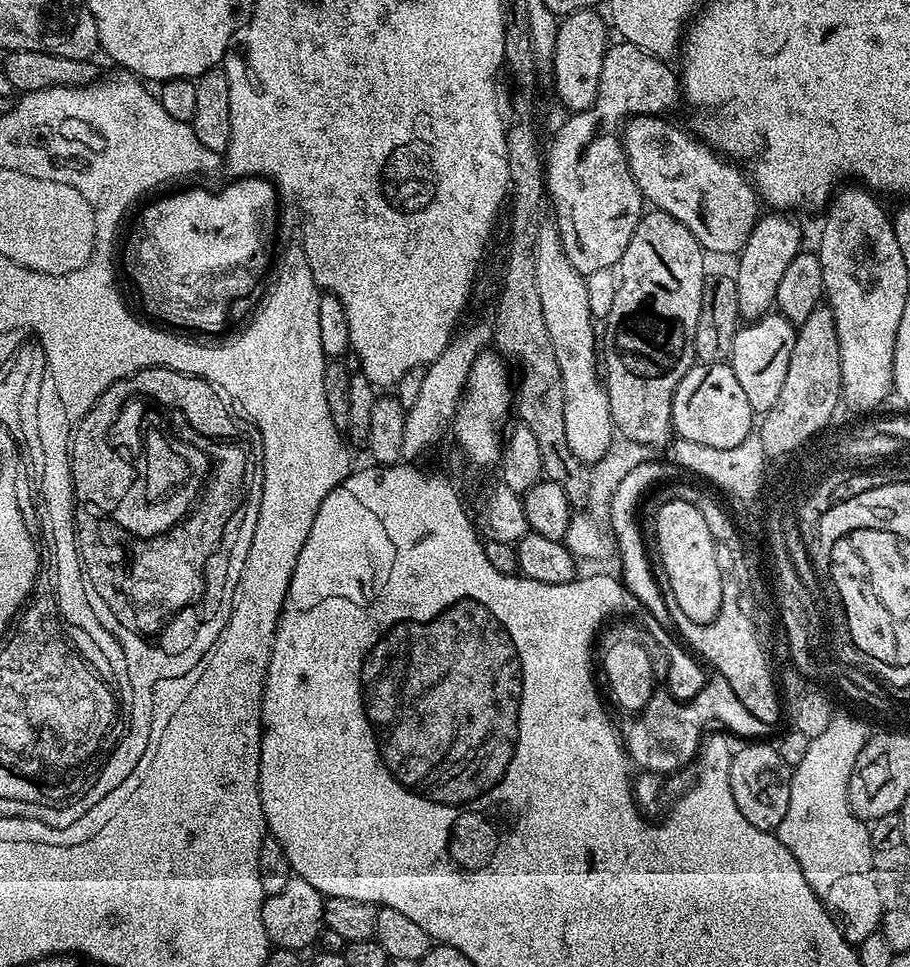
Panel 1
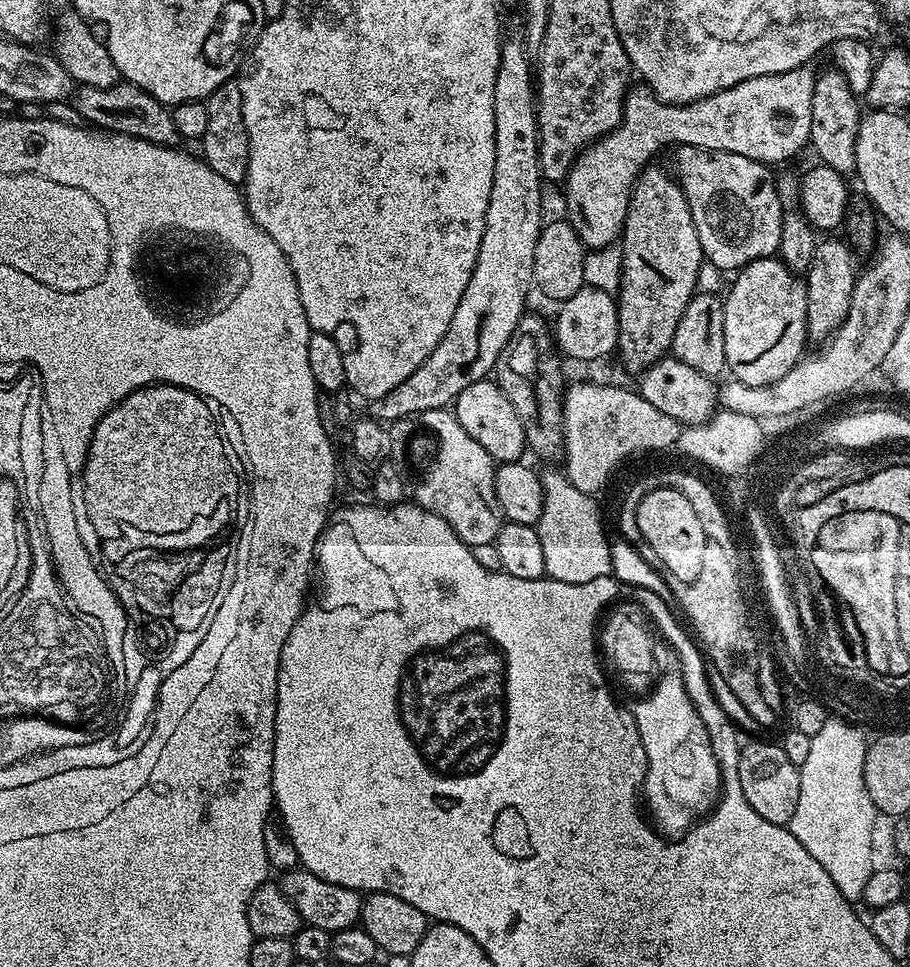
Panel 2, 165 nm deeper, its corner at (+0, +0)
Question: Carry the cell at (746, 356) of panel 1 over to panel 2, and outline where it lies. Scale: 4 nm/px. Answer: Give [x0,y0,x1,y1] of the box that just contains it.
[723,258,809,388]

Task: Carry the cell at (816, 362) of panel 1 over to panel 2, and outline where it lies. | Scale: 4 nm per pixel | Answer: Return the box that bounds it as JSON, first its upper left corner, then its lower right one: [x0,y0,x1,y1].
[804,239,858,341]

